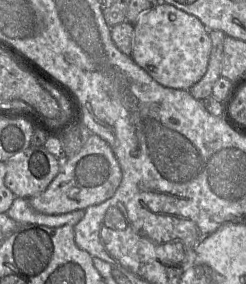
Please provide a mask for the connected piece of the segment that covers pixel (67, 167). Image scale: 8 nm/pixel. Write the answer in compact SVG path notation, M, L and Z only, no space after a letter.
M91 134L82 149L73 157L61 161L58 175L47 189L30 198L31 207L46 215L59 215L85 210L111 198L122 181L122 169L110 145L96 134Z

